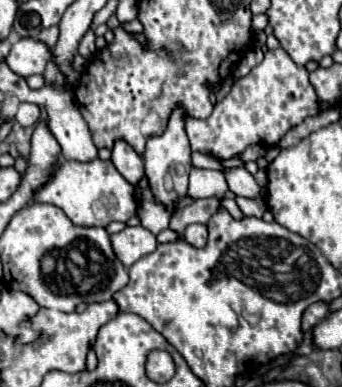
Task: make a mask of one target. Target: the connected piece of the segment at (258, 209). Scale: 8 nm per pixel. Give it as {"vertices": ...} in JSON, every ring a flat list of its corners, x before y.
{"vertices":[[237,197,235,199,239,209,243,211,243,215,253,215,253,217,261,217,265,211,265,203,257,201,257,199,245,199,245,197]]}

